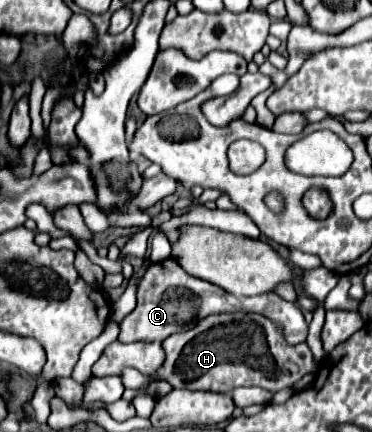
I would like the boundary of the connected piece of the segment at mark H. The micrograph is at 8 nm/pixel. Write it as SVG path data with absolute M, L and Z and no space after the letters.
M224 313L224 315L210 315L202 319L194 329L168 337L164 343L166 359L162 367L156 371L154 379L168 381L176 389L190 389L190 391L214 391L214 393L230 393L238 385L246 387L262 387L272 393L280 389L290 389L296 381L300 381L308 373L316 373L318 363L306 343L302 345L288 345L282 339L282 333L274 323L262 319L262 315L254 313Z

